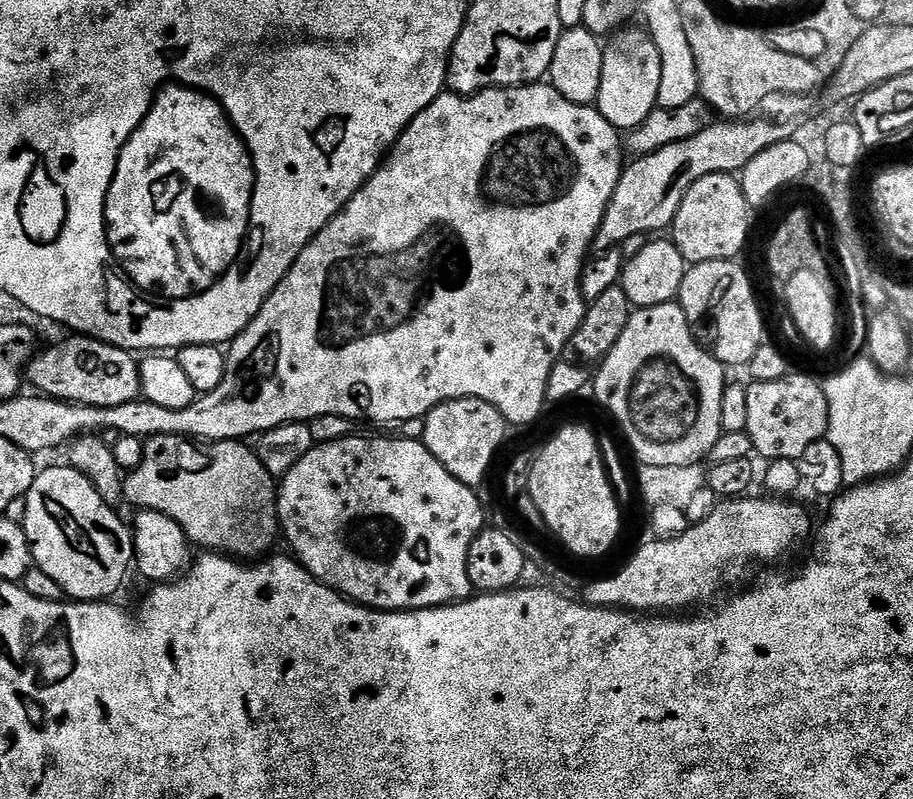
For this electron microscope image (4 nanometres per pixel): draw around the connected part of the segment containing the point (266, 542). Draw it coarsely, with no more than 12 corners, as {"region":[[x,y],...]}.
{"region":[[150,436],[133,509],[189,545],[256,562],[277,481],[247,443]]}

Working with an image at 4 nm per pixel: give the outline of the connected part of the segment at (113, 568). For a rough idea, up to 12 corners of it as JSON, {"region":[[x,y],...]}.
{"region":[[71,466],[23,501],[32,563],[65,597],[104,602],[132,530]]}

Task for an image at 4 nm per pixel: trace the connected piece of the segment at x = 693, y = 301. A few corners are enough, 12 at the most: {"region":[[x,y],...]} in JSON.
{"region":[[736,260],[691,265],[678,302],[700,347],[743,369],[766,342]]}

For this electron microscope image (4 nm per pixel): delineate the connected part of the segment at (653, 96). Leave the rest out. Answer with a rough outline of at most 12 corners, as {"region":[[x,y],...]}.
{"region":[[647,31],[603,45],[595,102],[633,130],[658,107],[662,54]]}

